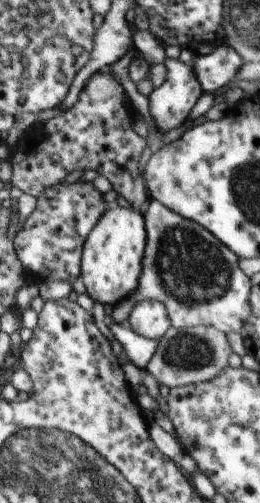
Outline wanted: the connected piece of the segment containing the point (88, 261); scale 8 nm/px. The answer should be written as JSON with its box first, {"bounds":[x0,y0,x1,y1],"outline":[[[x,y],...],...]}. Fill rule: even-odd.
{"bounds":[80,206,147,308],"outline":[[[109,206],[88,234],[82,250],[80,275],[86,292],[95,301],[115,308],[125,301],[138,287],[142,273],[142,260],[146,247],[147,233],[144,215],[133,208]]]}

